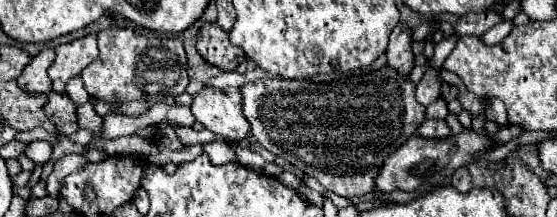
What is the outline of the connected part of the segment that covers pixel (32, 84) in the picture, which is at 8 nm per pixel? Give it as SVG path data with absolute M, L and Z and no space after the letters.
M46 48L42 50L38 56L34 56L30 60L30 64L24 68L24 72L20 74L20 78L16 80L18 86L24 90L24 92L50 92L50 86L52 86L52 80L48 78L46 70L48 66L54 62L54 50L52 48Z

